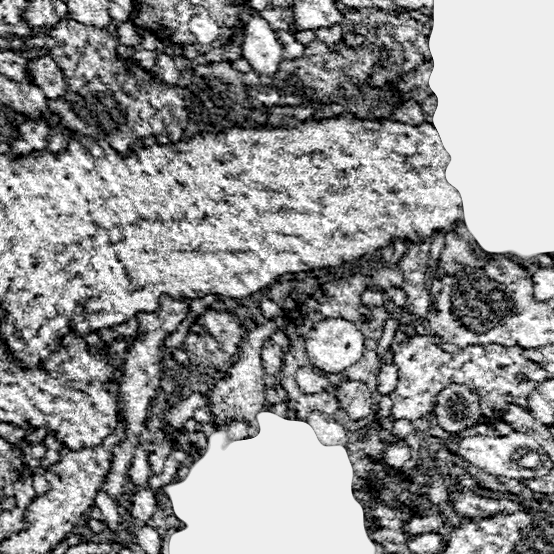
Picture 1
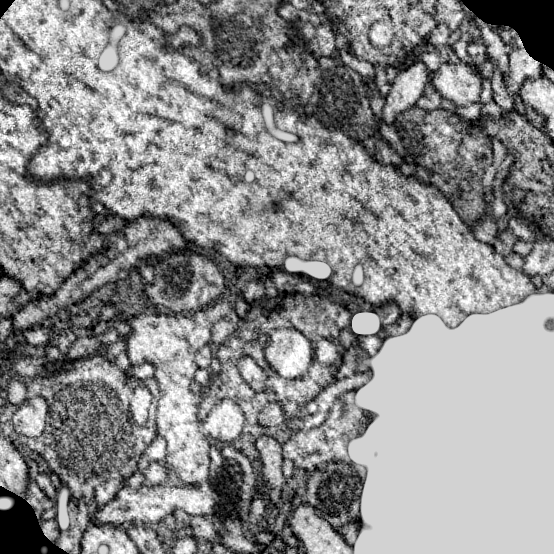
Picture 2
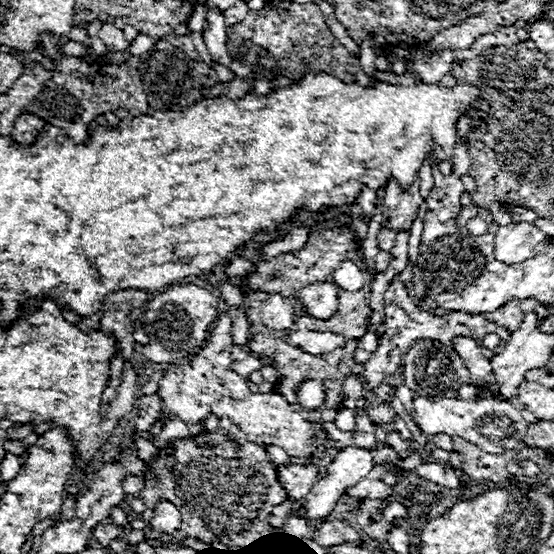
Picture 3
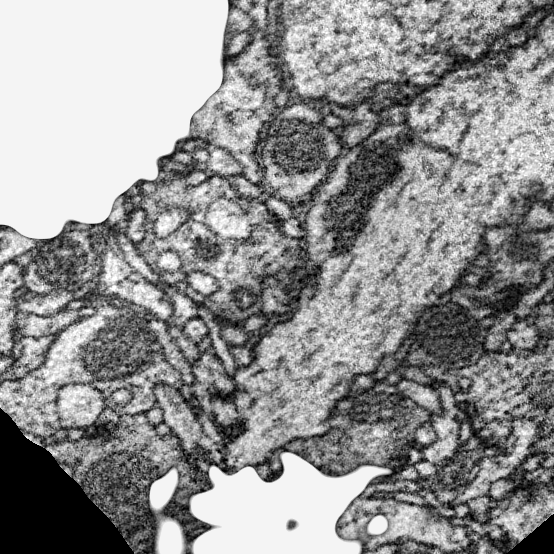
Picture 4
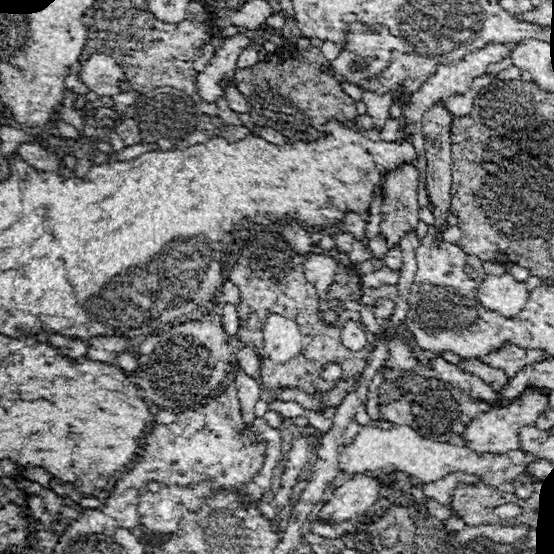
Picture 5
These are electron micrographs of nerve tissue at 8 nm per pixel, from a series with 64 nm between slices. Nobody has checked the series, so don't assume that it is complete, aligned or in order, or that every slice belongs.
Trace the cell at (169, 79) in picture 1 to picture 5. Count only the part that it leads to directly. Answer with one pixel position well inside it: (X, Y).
(101, 73)

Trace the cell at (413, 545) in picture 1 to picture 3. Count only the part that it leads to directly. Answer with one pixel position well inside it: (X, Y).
(398, 510)

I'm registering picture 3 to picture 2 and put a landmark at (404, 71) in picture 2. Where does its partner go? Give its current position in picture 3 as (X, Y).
(198, 10)

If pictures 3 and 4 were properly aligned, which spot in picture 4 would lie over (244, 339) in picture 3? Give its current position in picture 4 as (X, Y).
(234, 180)

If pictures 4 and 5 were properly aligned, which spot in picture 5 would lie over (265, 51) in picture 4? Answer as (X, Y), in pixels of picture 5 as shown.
(141, 462)

